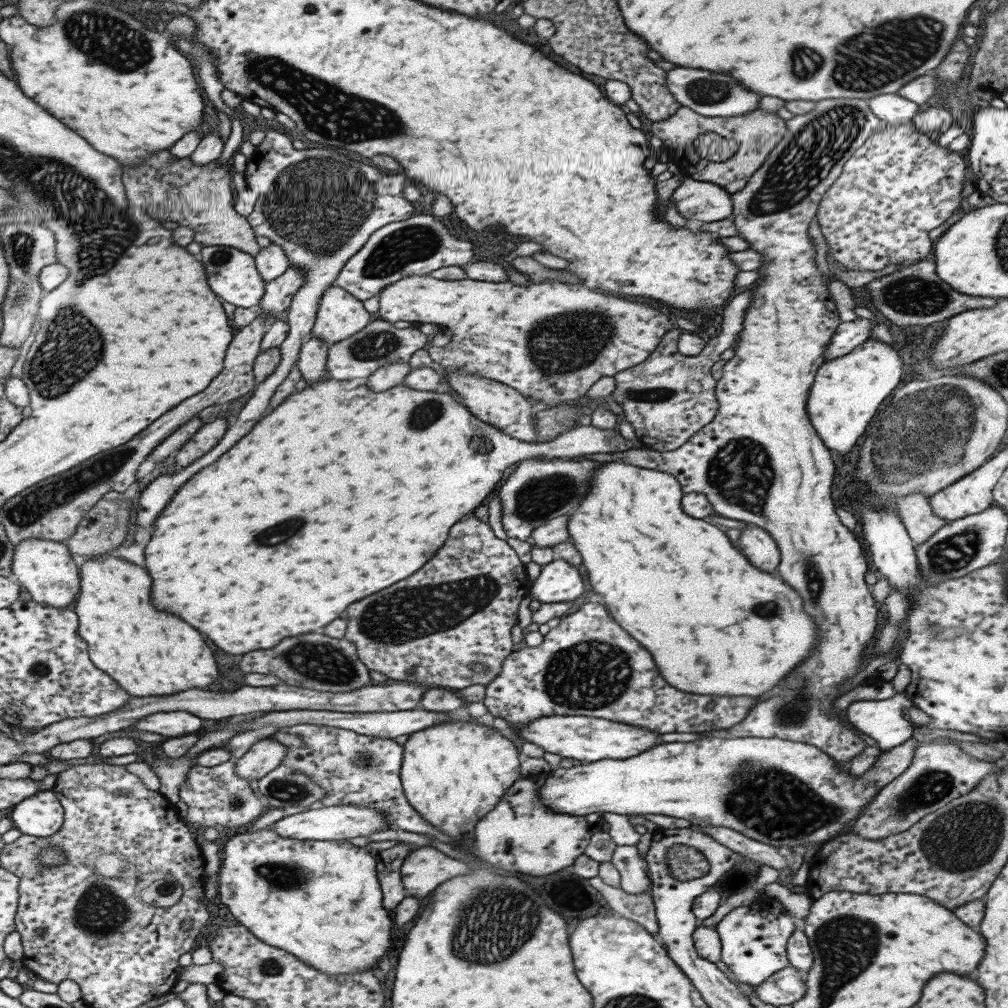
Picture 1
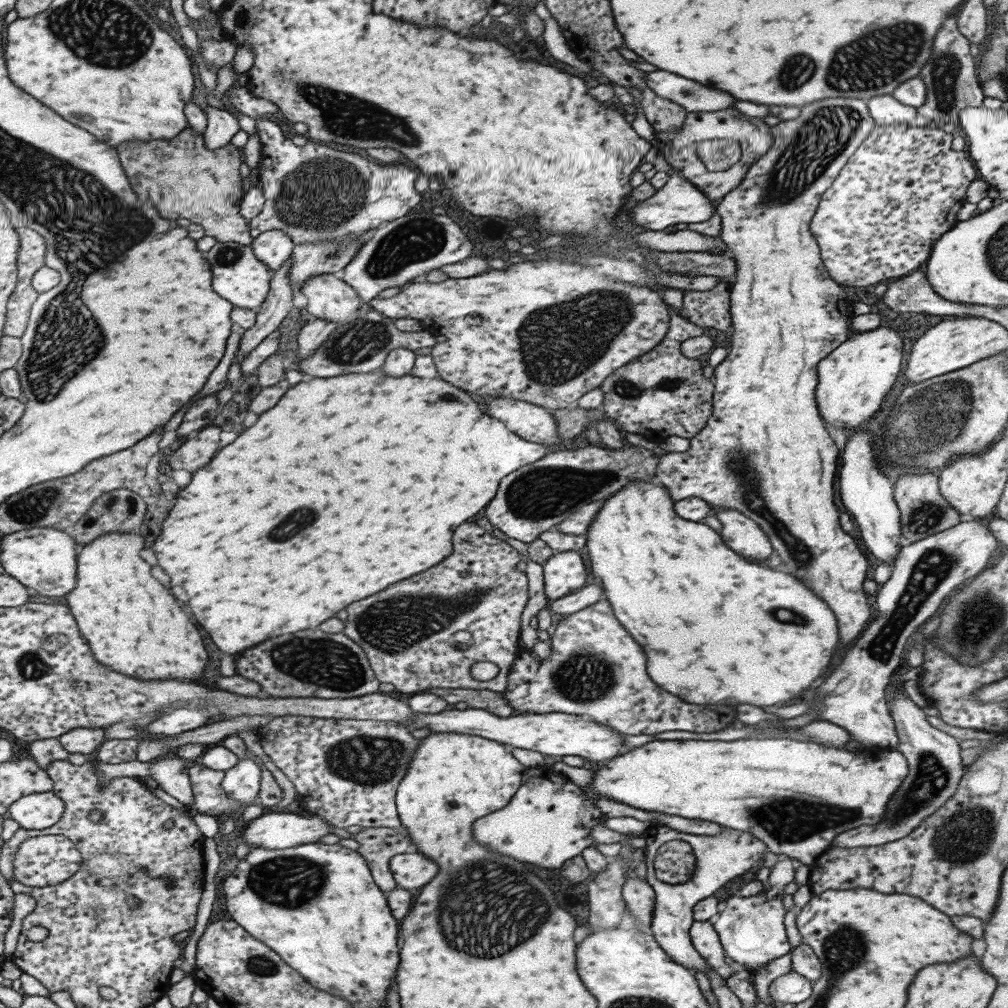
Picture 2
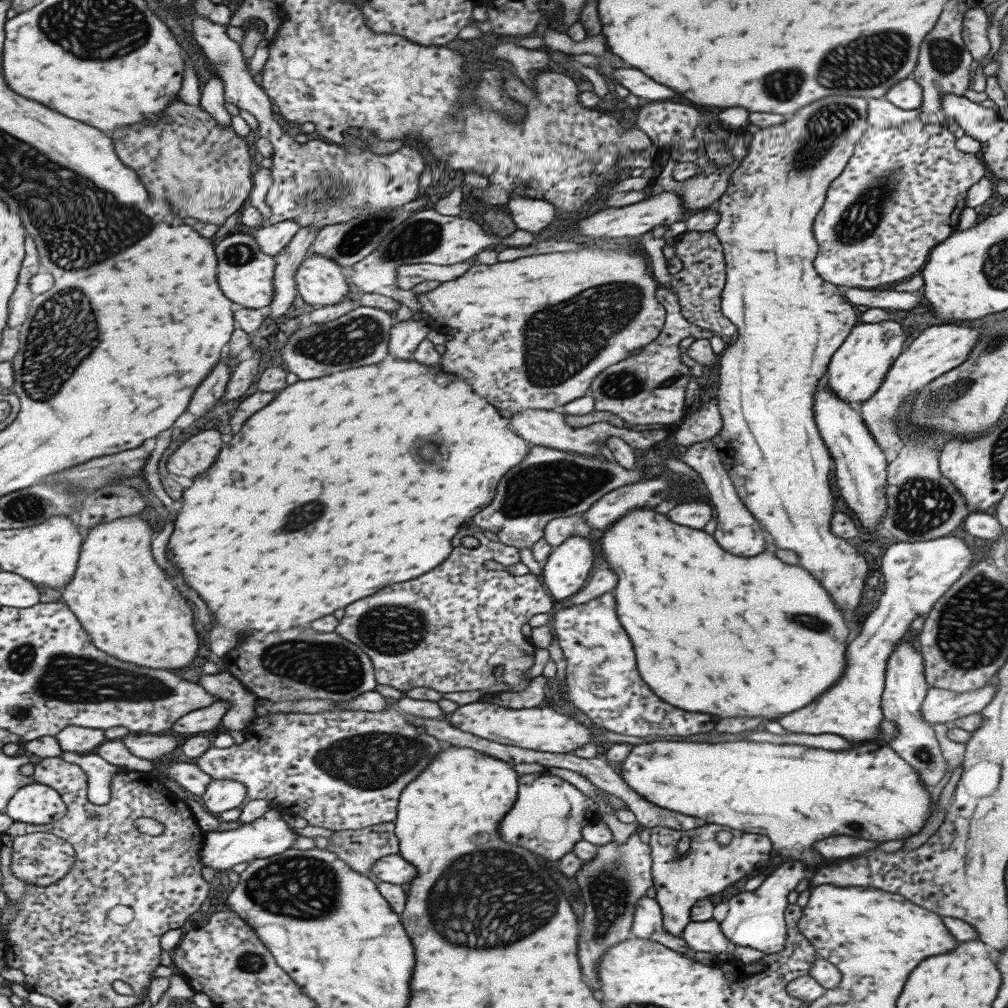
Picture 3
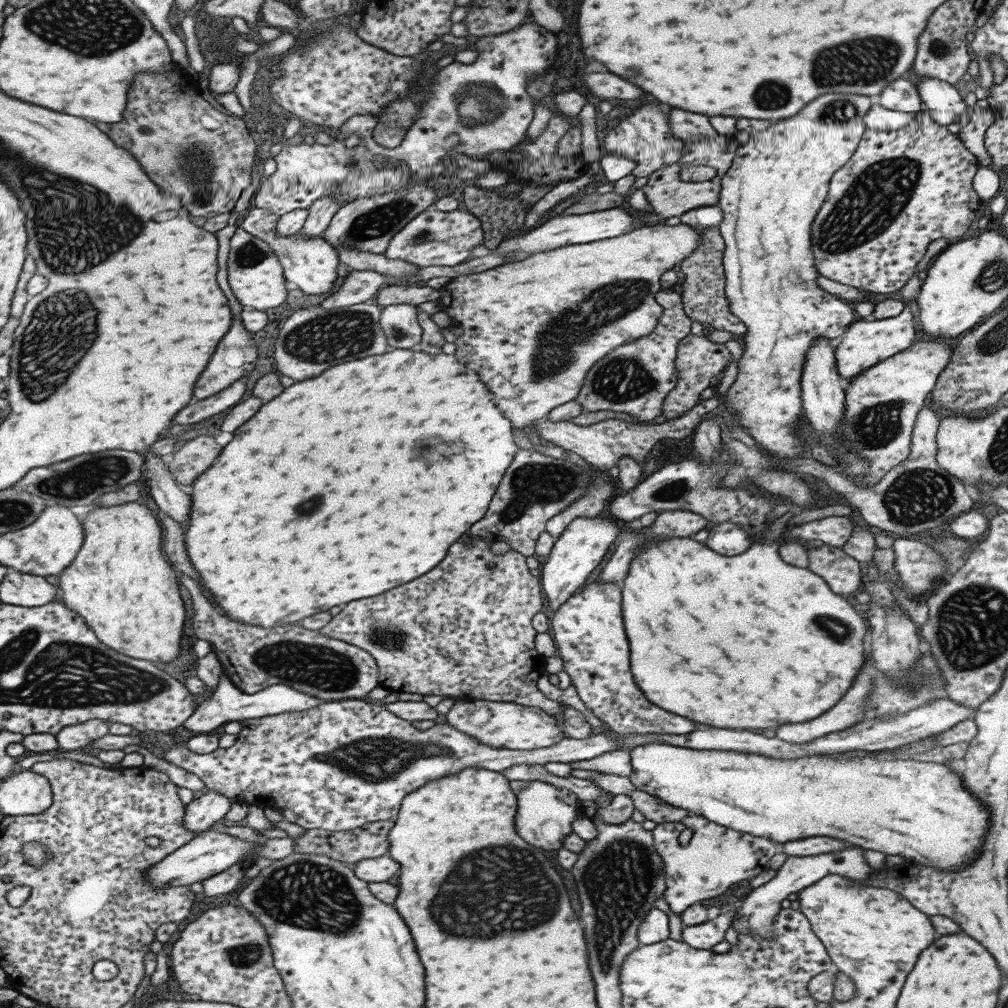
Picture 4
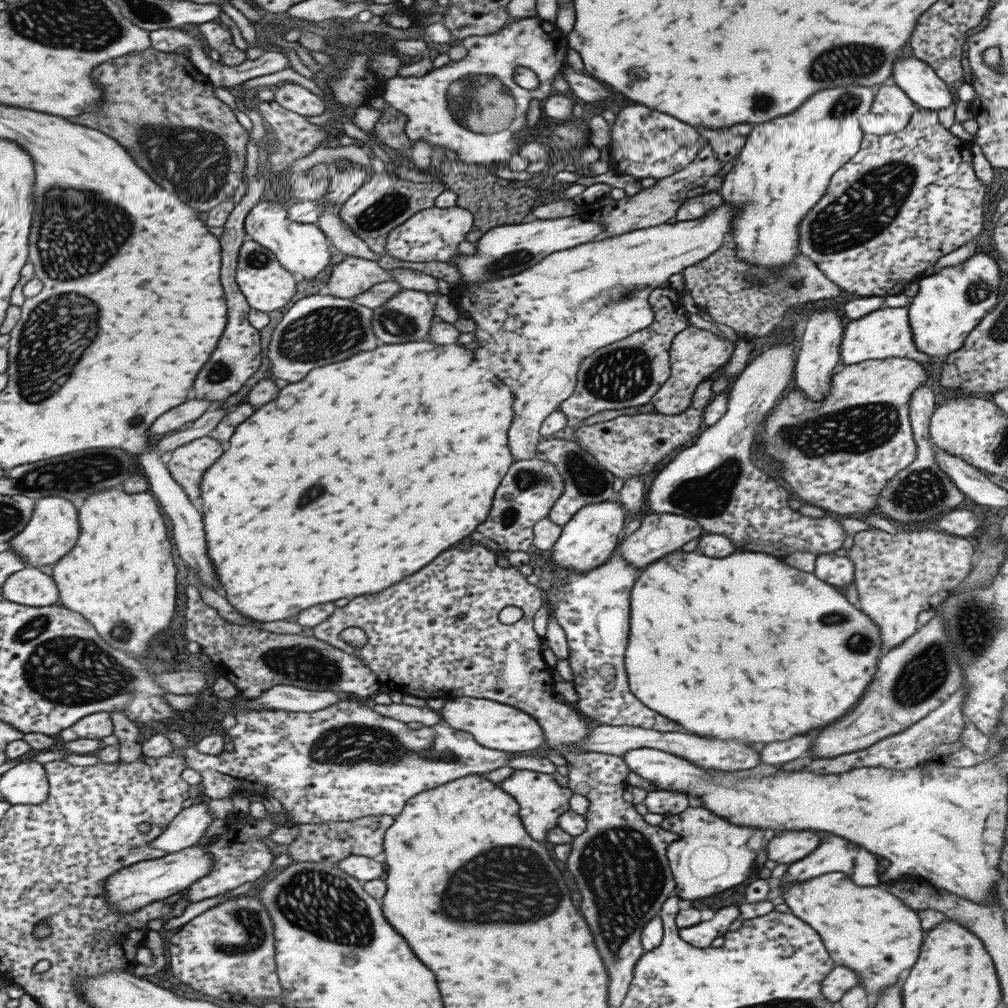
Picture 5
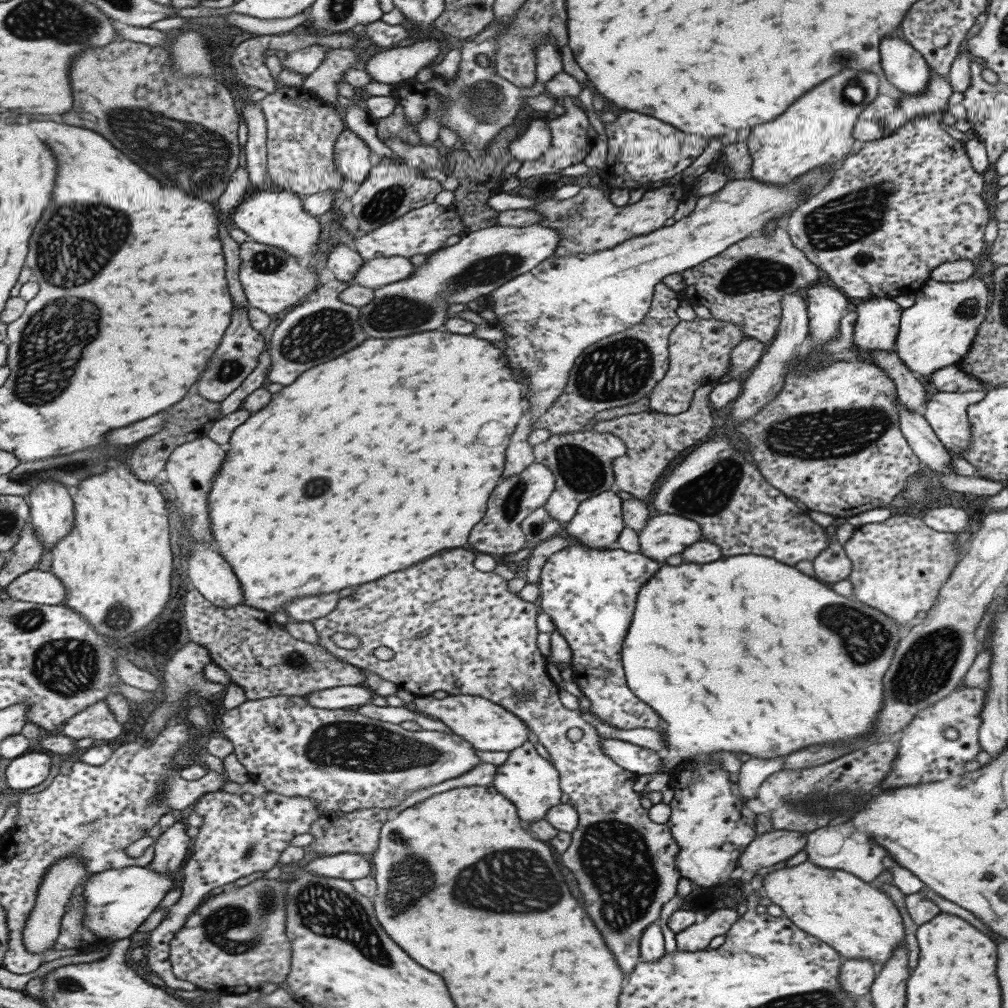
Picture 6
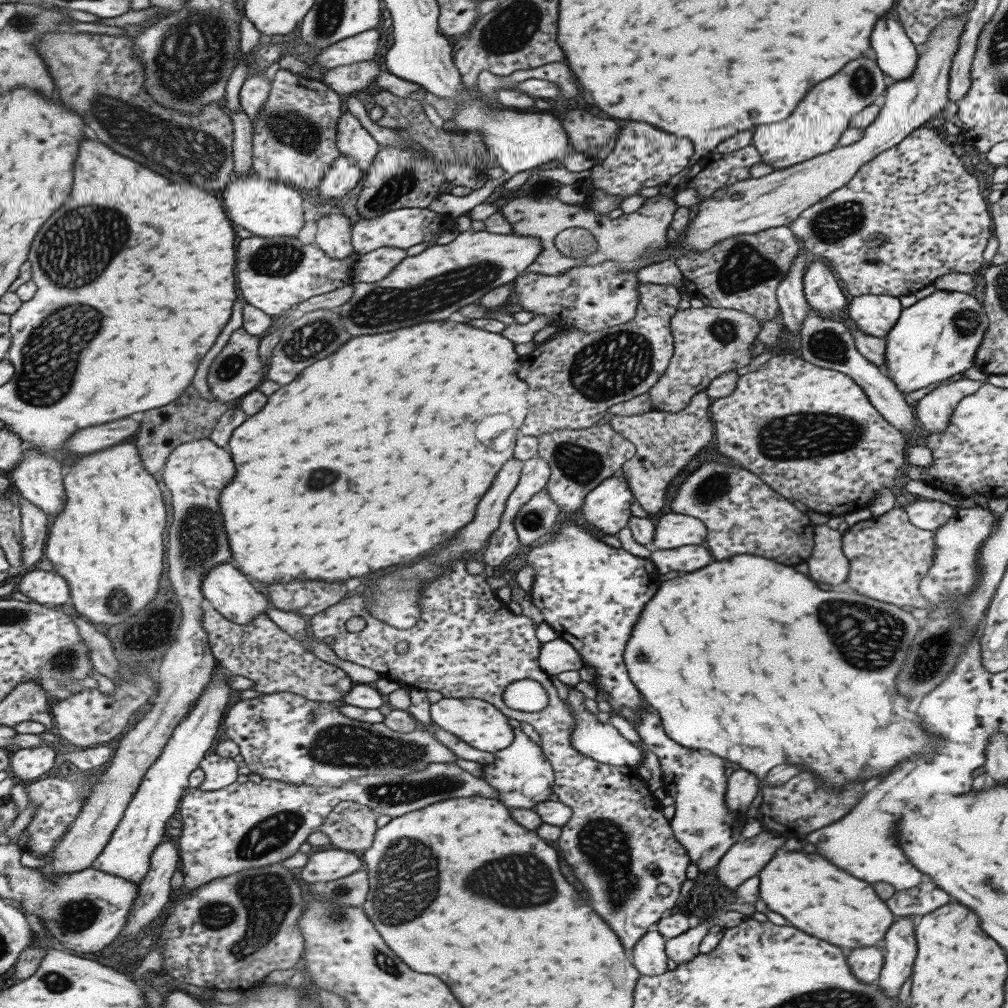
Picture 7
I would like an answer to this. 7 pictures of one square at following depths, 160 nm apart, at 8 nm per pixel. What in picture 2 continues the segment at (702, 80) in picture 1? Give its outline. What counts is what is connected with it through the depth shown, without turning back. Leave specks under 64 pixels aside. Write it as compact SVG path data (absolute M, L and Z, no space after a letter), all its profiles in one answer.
M654 70L643 77L655 95L679 104L687 112L715 112L733 107L737 101L723 92L699 86L693 80L685 80L669 72Z

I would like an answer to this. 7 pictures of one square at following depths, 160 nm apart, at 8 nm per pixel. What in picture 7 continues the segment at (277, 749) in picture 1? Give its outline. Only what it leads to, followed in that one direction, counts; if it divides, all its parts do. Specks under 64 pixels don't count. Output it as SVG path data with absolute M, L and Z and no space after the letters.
M170 839L161 841L152 851L150 856L150 865L148 871L144 874L142 881L138 883L138 895L132 900L130 911L127 916L127 924L123 926L122 932L119 932L119 938L123 938L126 947L127 941L133 941L135 935L139 933L145 926L148 926L154 920L162 908L170 902L174 892L171 890L171 875L179 867L177 847L175 847Z

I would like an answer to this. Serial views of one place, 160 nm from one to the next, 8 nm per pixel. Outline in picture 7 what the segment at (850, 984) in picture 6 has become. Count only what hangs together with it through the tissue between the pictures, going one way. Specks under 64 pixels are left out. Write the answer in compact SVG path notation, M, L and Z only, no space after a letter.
M867 946L867 948L855 948L847 956L847 964L851 968L851 974L867 986L875 983L883 964L883 954L879 946Z

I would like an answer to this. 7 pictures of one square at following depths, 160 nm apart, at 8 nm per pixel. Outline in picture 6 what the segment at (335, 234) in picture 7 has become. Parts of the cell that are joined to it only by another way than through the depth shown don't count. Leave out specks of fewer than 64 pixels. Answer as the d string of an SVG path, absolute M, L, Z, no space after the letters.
M336 243L326 257L325 268L328 268L338 281L352 282L353 275L357 272L360 264L365 261L355 250L350 250L346 244Z

